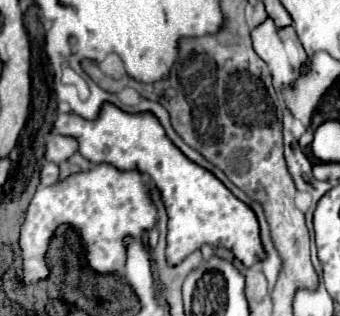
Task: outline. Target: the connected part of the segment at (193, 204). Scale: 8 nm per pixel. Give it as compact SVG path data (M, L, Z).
M104 104L98 120L84 120L76 114L58 114L54 132L74 136L80 144L80 154L94 164L112 164L118 170L136 170L150 178L150 182L160 190L168 212L166 256L170 264L182 262L202 244L214 248L222 246L228 250L234 248L234 256L244 266L252 264L252 256L256 256L256 260L266 258L254 210L238 200L212 172L180 154L152 114L126 114L112 104Z

